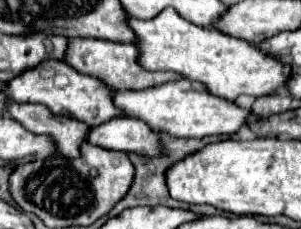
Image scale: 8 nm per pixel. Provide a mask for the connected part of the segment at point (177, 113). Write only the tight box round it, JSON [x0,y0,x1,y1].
[114,80,248,138]

